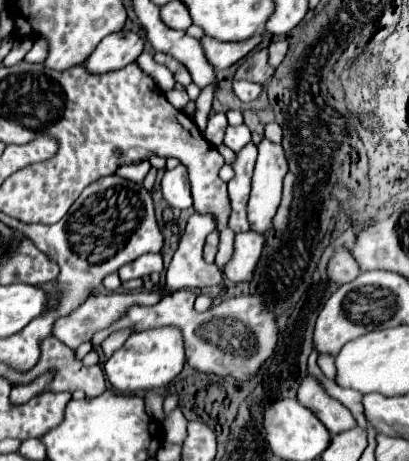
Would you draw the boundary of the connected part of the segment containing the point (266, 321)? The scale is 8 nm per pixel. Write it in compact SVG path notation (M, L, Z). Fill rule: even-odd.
M176 291L164 297L158 305L152 307L132 307L124 319L118 319L112 327L98 331L92 339L94 345L100 345L110 333L120 329L146 331L162 325L174 325L182 329L186 359L198 371L212 371L218 375L230 375L236 379L252 377L262 363L272 355L278 339L278 329L274 315L266 309L260 295L242 295L236 299L224 299L222 303L210 307L204 313L194 309L194 293L192 291Z

